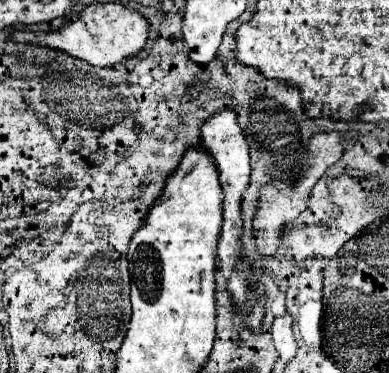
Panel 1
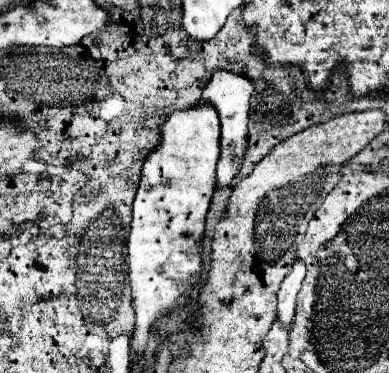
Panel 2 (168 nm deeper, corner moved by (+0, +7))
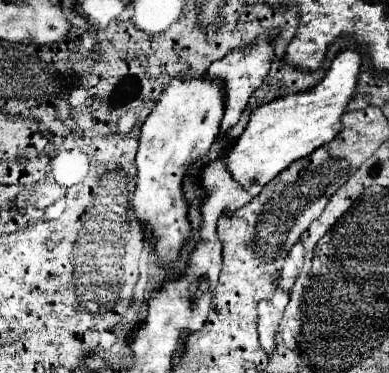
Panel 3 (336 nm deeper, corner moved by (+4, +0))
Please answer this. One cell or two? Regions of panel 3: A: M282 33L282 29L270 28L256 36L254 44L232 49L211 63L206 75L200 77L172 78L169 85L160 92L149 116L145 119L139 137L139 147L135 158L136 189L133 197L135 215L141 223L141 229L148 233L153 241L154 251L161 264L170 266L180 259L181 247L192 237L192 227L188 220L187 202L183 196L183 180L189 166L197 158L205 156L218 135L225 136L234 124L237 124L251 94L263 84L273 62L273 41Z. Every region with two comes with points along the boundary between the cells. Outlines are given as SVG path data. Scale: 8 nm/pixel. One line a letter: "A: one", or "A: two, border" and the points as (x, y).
A: two, border (205, 76), (218, 76), (225, 85), (224, 110), (219, 126), (221, 133)

